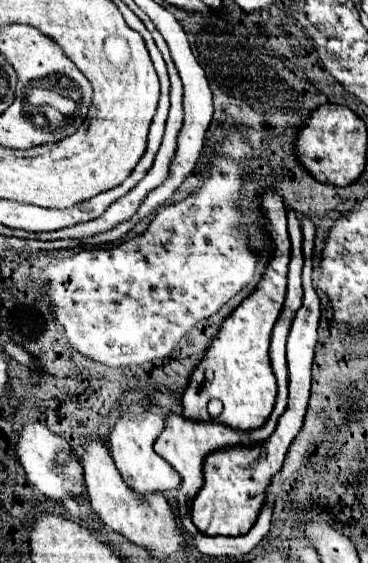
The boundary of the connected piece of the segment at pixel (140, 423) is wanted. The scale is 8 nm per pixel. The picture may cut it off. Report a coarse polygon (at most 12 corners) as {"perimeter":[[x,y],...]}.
{"perimeter":[[131,404],[109,434],[111,458],[141,496],[179,488],[153,444],[165,410]]}

